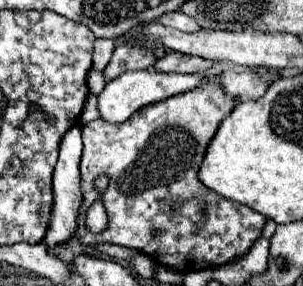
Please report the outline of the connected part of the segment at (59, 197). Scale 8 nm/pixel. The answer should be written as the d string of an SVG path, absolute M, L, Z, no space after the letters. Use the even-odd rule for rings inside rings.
M71 127L61 145L59 145L59 159L53 171L53 211L51 211L51 223L49 223L49 231L45 235L45 243L47 247L53 247L57 243L67 241L69 237L73 237L75 233L75 219L77 219L77 211L79 211L79 203L81 203L81 193L79 193L79 161L81 161L81 151L83 151L83 143L81 143L81 129L79 127Z

